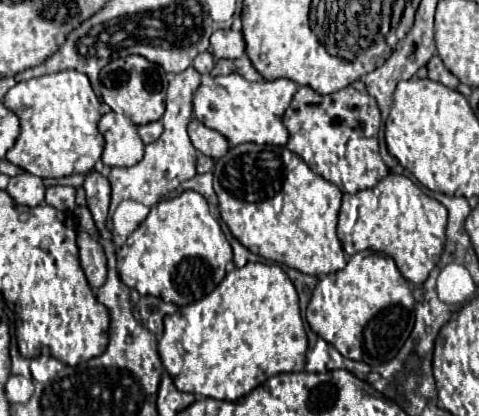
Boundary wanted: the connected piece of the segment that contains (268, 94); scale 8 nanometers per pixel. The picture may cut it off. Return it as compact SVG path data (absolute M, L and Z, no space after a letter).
M230 73L204 81L194 95L194 115L206 127L222 133L230 145L240 143L268 143L284 147L288 143L288 129L282 123L282 115L288 109L298 85L290 79L274 81L246 81L244 77Z

